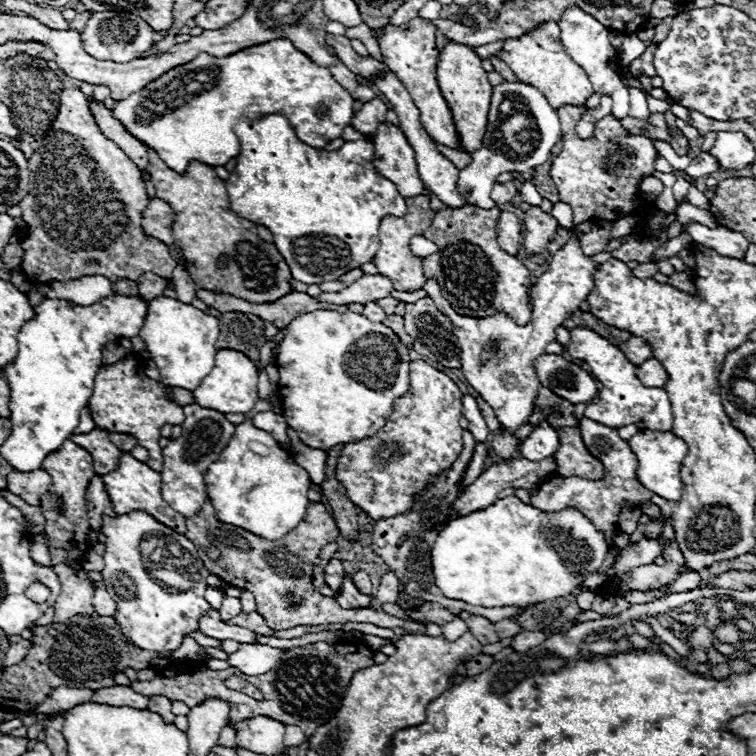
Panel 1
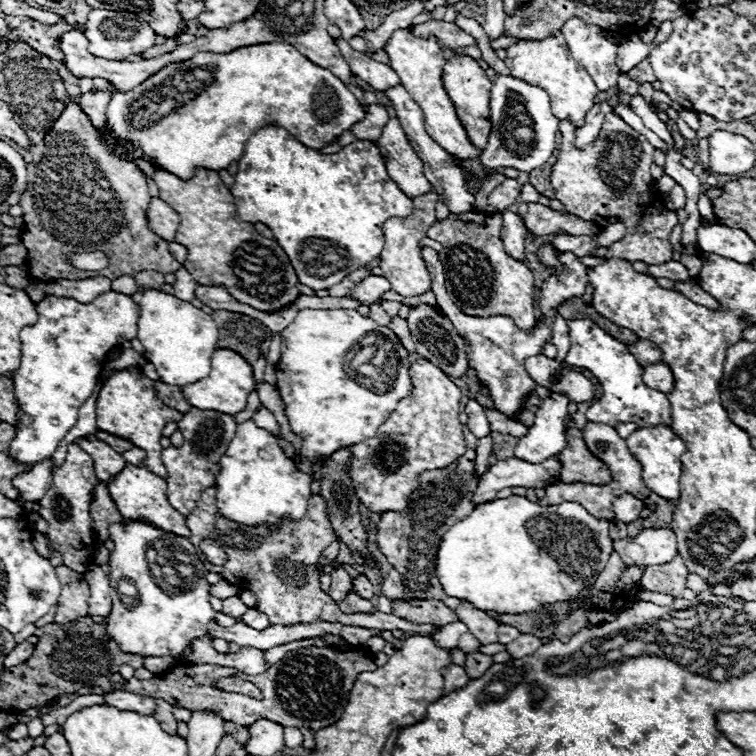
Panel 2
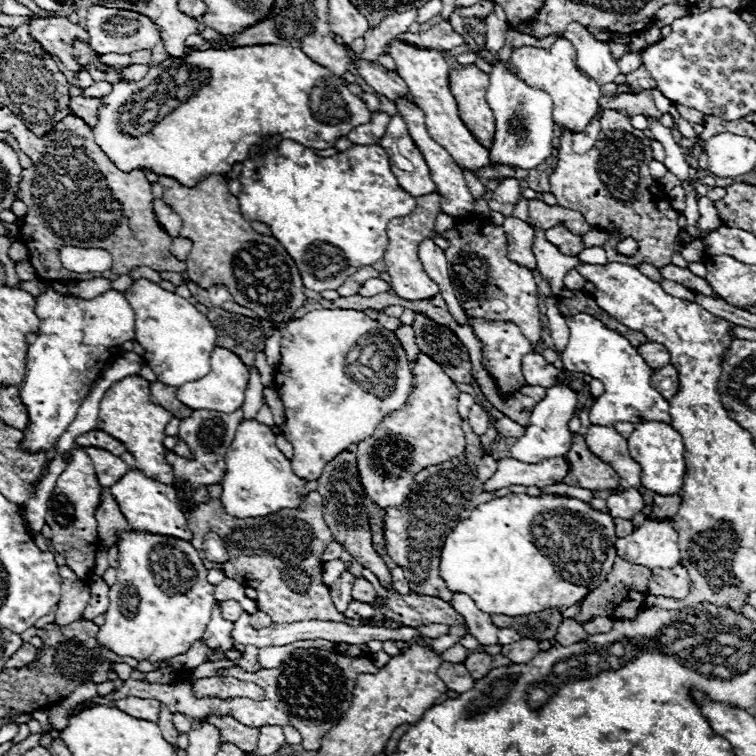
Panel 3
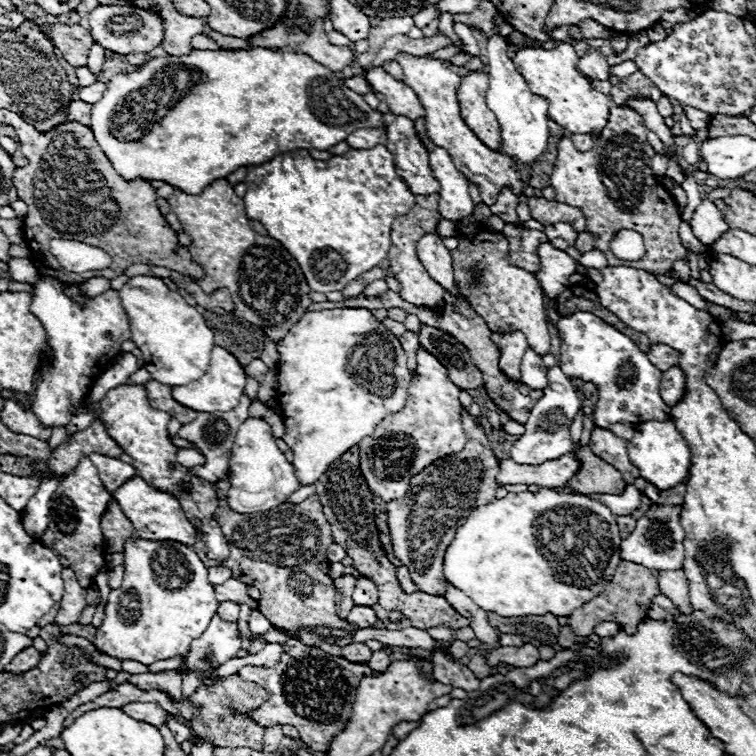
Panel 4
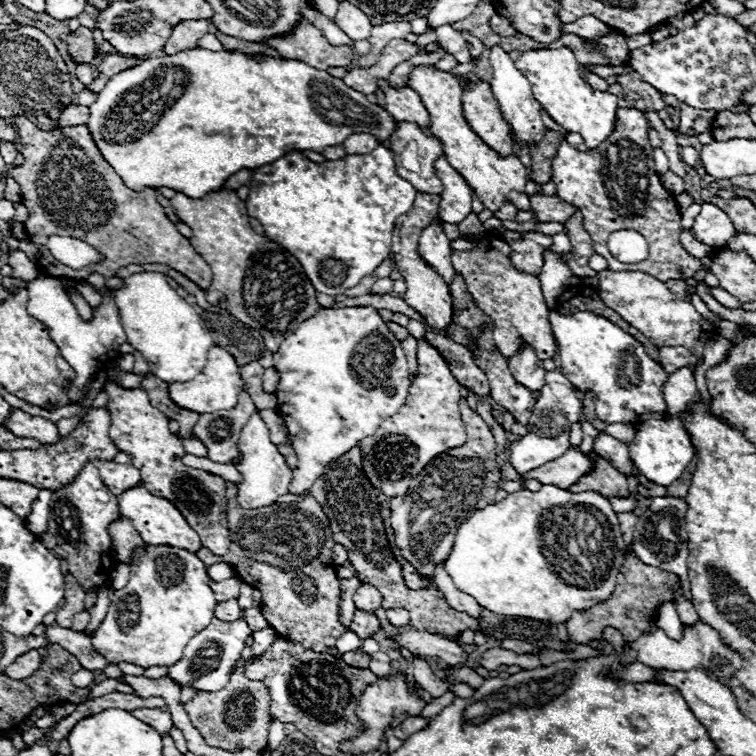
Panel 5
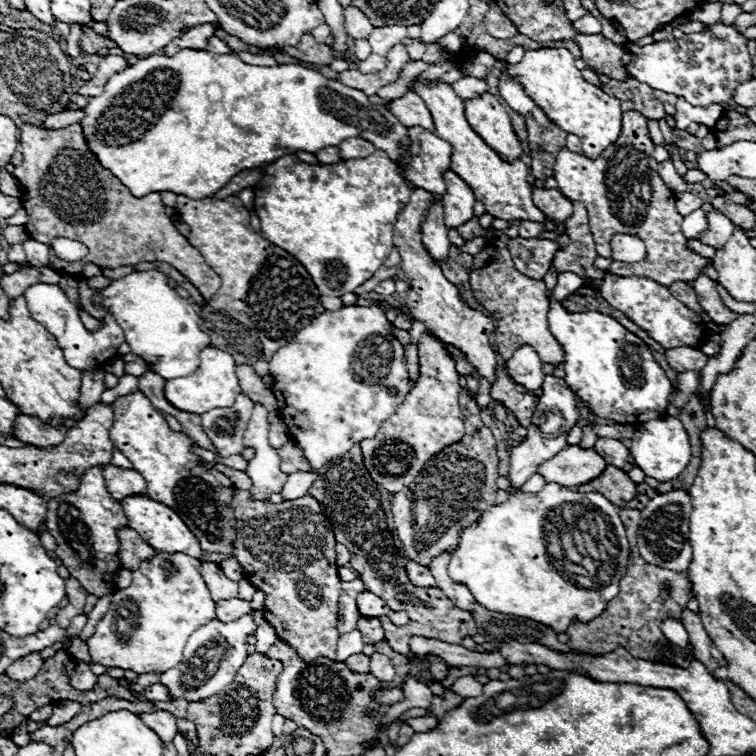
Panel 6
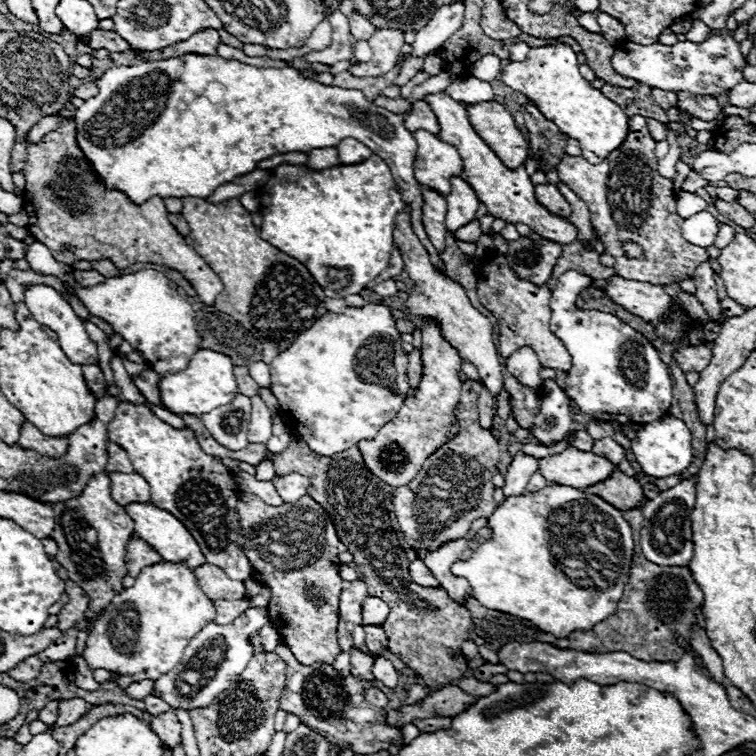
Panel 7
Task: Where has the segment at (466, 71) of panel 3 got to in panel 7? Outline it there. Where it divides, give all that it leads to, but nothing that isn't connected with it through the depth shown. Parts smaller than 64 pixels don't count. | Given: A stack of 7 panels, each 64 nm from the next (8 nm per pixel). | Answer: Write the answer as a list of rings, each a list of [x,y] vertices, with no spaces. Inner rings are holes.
[[[496,100],[476,102],[468,106],[472,128],[500,154],[506,166],[520,166],[528,156],[528,142],[514,126],[510,112]]]

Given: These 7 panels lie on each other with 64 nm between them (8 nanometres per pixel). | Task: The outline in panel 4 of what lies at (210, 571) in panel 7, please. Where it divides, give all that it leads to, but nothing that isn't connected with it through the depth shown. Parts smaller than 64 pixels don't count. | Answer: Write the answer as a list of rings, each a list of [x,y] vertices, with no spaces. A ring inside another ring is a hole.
[[[226,580],[224,584],[218,584],[214,586],[214,594],[216,594],[216,600],[218,602],[224,602],[224,600],[232,600],[232,602],[238,602],[238,604],[248,604],[252,610],[258,608],[258,602],[252,600],[248,594],[246,594],[246,584],[242,584],[240,580]]]

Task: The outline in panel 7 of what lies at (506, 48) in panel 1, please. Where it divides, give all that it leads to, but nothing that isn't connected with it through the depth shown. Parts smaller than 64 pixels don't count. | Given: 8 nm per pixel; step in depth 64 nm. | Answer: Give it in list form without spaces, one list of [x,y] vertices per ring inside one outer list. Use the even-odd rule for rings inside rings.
[[[566,44],[532,48],[526,60],[504,66],[502,82],[522,92],[564,134],[576,138],[582,146],[582,156],[592,164],[604,160],[628,134],[628,118],[622,108],[580,76],[576,54]]]

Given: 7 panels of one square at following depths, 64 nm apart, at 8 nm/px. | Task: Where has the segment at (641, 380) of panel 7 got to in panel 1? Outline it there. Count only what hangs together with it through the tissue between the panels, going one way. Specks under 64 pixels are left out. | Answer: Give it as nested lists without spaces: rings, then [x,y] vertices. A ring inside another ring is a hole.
[[[574,328],[570,330],[572,340],[568,346],[568,354],[572,358],[578,358],[588,364],[588,368],[596,374],[596,380],[600,382],[600,396],[598,402],[592,402],[586,406],[584,416],[600,422],[604,426],[620,428],[626,424],[636,424],[640,430],[672,430],[672,408],[666,390],[662,388],[646,388],[642,382],[634,376],[634,364],[620,354],[620,350],[608,340],[600,338],[596,332],[586,330],[586,328]]]

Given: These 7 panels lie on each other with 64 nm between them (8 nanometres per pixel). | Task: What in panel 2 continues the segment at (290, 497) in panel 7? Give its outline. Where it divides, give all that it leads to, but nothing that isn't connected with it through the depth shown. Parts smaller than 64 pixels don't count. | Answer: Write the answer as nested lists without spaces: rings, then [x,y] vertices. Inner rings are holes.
[[[300,310],[294,322],[288,324],[280,336],[282,356],[276,364],[276,388],[284,400],[292,432],[302,438],[302,462],[296,466],[306,474],[312,474],[310,466],[316,456],[326,460],[338,448],[372,438],[390,412],[396,410],[398,400],[406,398],[412,390],[408,352],[400,344],[398,336],[390,328],[376,324],[356,310]]]

